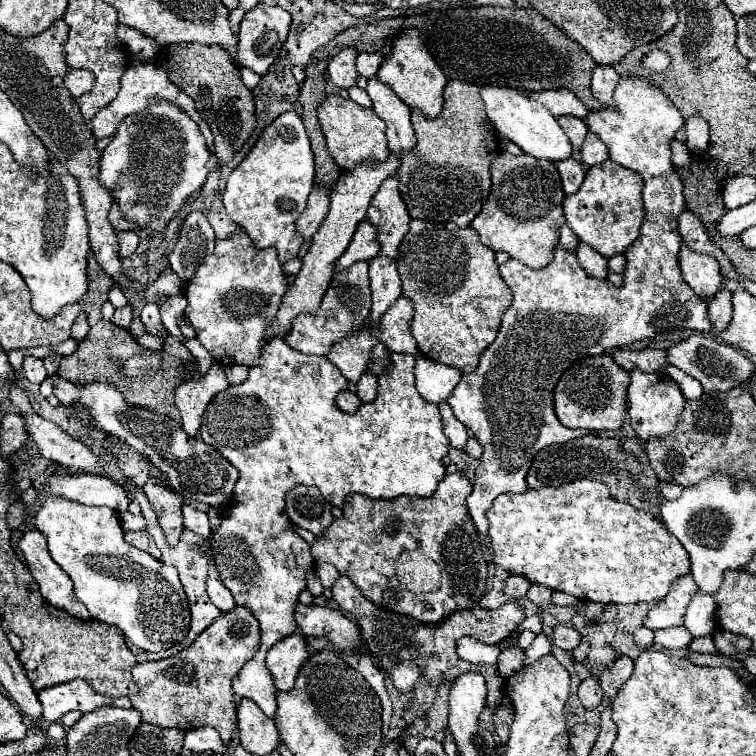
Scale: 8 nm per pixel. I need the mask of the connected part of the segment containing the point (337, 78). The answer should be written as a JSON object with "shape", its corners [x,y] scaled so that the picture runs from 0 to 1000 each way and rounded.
{"shape":[[[455,63],[450,66],[434,85],[434,101],[437,106],[447,114],[447,116],[466,116],[471,111],[474,95],[468,87],[474,69],[468,69],[466,63]]]}

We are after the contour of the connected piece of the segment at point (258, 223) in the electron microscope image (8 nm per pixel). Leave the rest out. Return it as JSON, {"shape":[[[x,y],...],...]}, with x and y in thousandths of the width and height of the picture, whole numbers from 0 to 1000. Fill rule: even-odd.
{"shape":[[[376,148],[349,169],[325,212],[302,233],[296,272],[302,286],[320,299],[341,328],[362,325],[370,347],[394,339],[402,320],[392,307],[392,291],[405,275],[405,262],[415,246],[415,204],[392,148]]]}

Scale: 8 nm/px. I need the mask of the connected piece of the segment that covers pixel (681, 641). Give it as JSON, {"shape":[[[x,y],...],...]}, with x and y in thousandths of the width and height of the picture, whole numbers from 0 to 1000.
{"shape":[[[889,828],[889,831],[878,831],[868,836],[865,849],[873,852],[876,857],[886,857],[886,860],[899,860],[899,857],[910,857],[913,852],[913,836],[905,828]]]}

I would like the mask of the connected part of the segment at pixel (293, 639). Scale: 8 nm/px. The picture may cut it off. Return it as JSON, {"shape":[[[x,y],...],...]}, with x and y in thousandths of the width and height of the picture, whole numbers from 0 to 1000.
{"shape":[[[384,839],[381,844],[373,844],[354,860],[352,881],[360,892],[365,915],[381,915],[389,910],[394,886],[405,870],[407,857],[399,839]]]}

